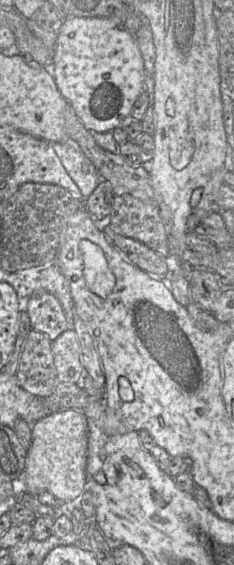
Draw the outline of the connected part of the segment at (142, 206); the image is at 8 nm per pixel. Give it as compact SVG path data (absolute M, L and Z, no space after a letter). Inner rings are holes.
M129 193L115 195L109 227L117 234L145 244L164 259L169 255L167 234L156 200L143 200Z

